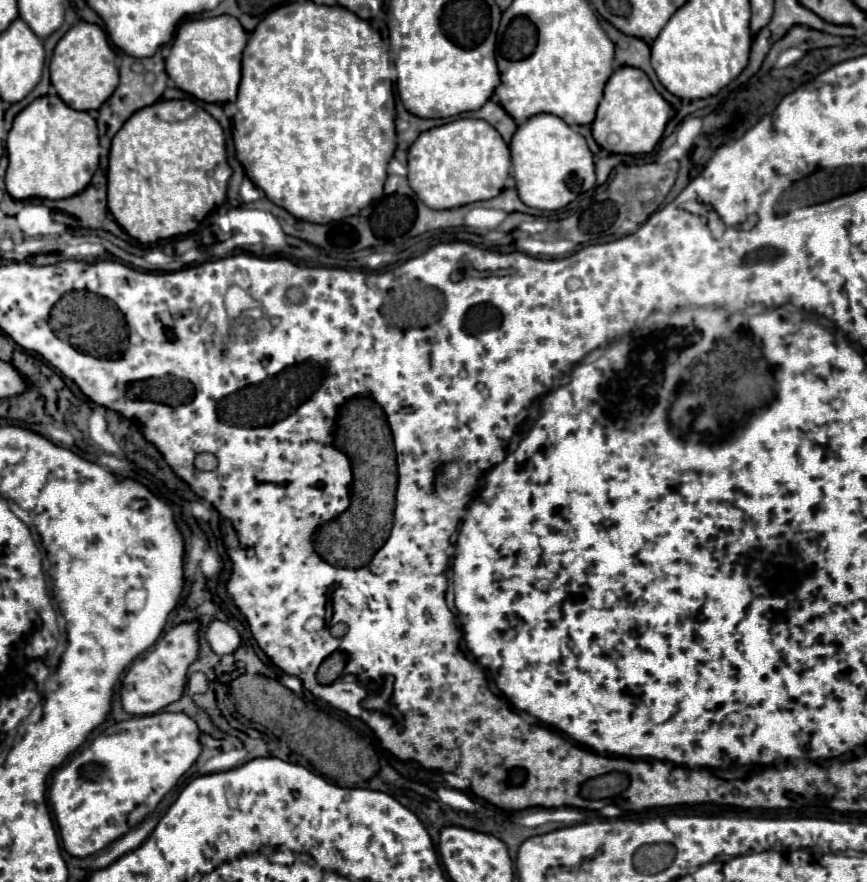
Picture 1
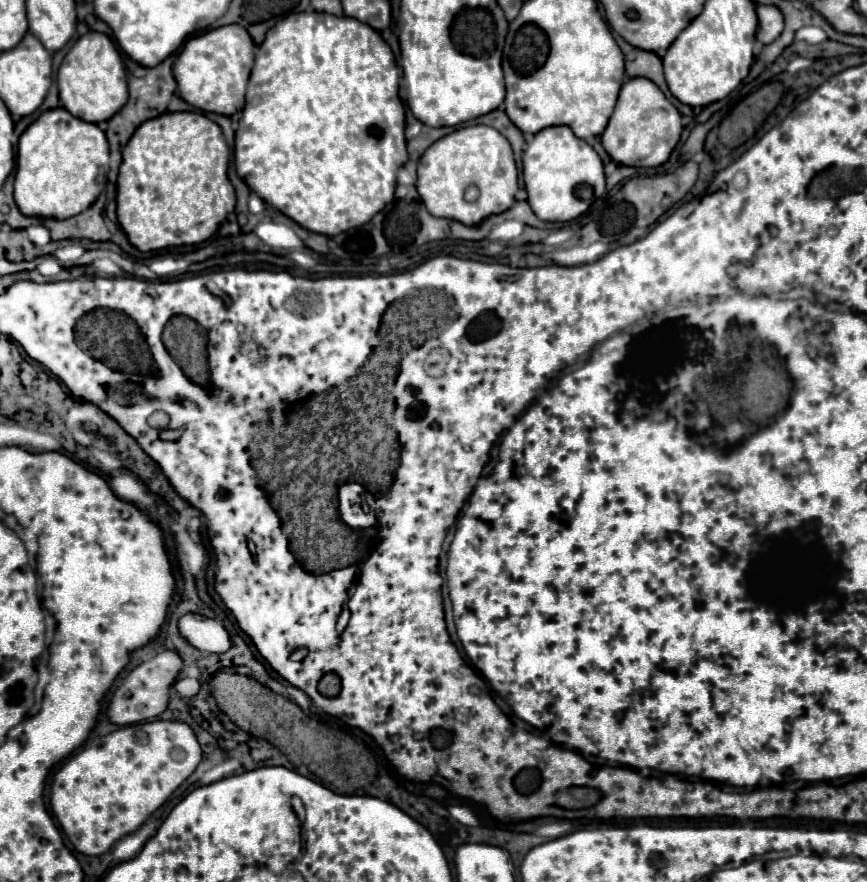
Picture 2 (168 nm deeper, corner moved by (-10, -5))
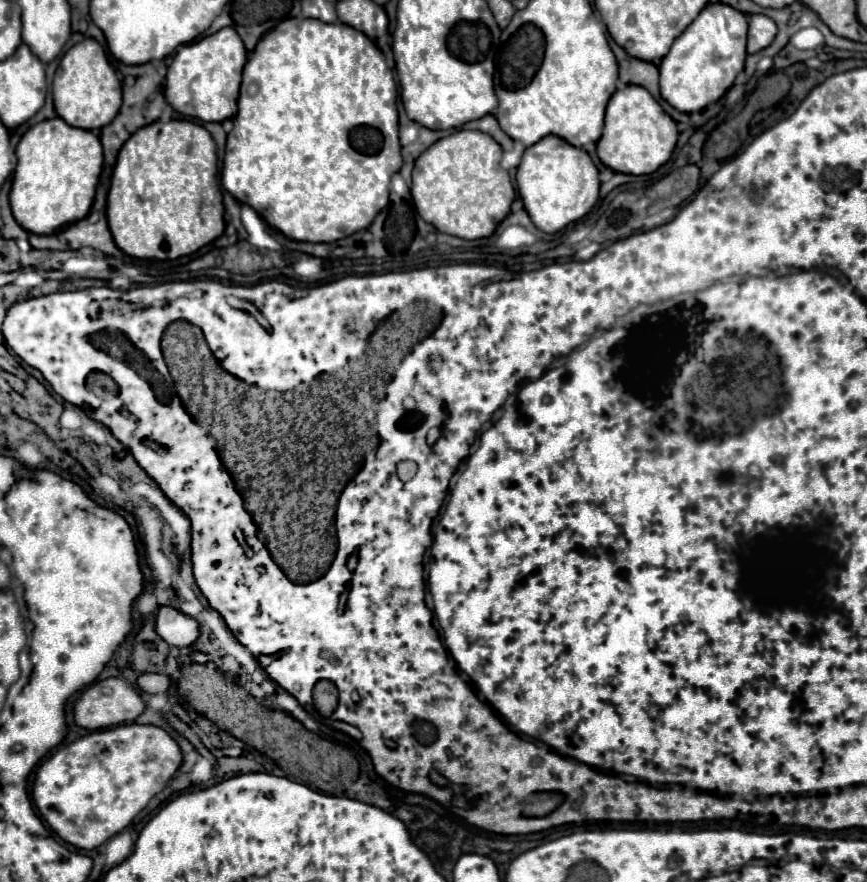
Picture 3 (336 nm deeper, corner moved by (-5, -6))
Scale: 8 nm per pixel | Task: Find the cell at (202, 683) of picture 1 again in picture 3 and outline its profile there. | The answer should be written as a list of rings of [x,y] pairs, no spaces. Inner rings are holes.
[[[143,674],[143,676],[139,676],[137,686],[147,694],[167,694],[171,688],[171,676],[167,676],[167,674]]]

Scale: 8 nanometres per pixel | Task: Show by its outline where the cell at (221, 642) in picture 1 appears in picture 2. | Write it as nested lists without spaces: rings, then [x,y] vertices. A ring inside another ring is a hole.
[[[198,613],[182,615],[178,619],[178,631],[192,647],[206,653],[224,653],[230,647],[226,629],[214,619],[202,617]]]

